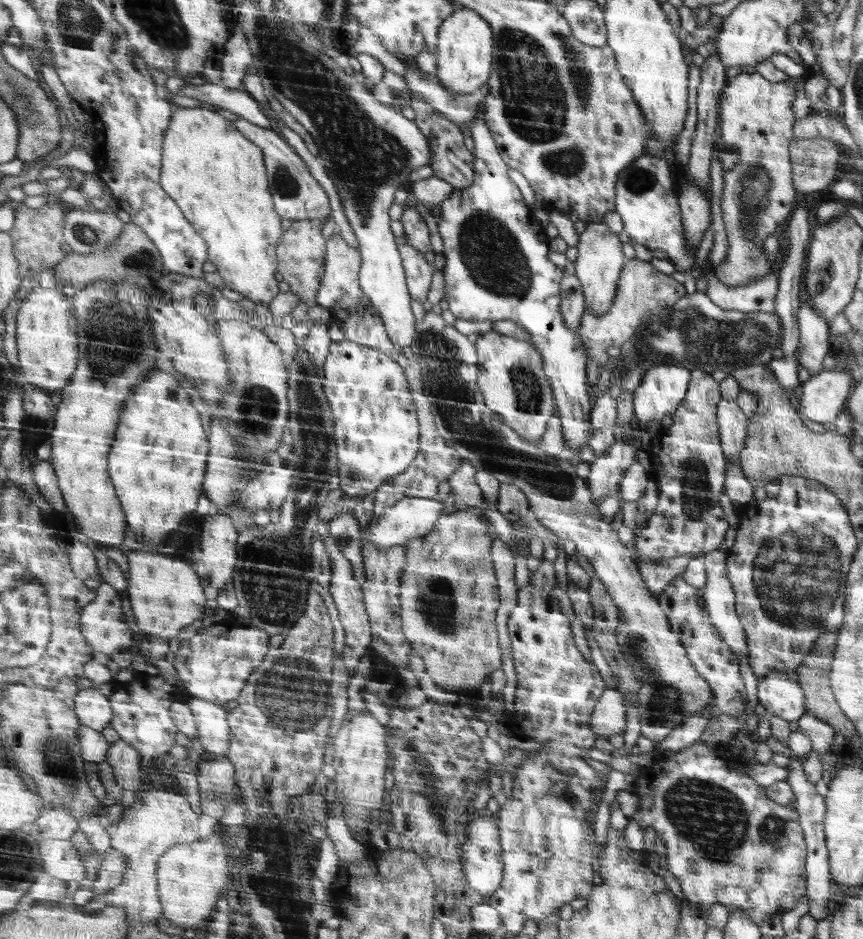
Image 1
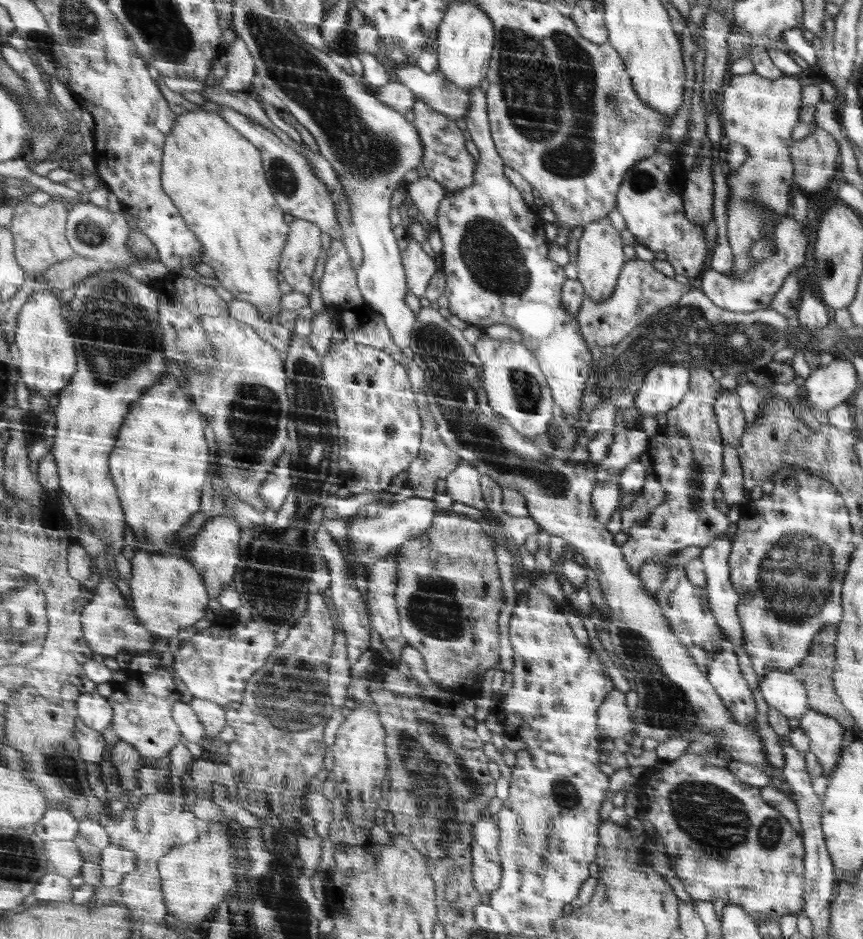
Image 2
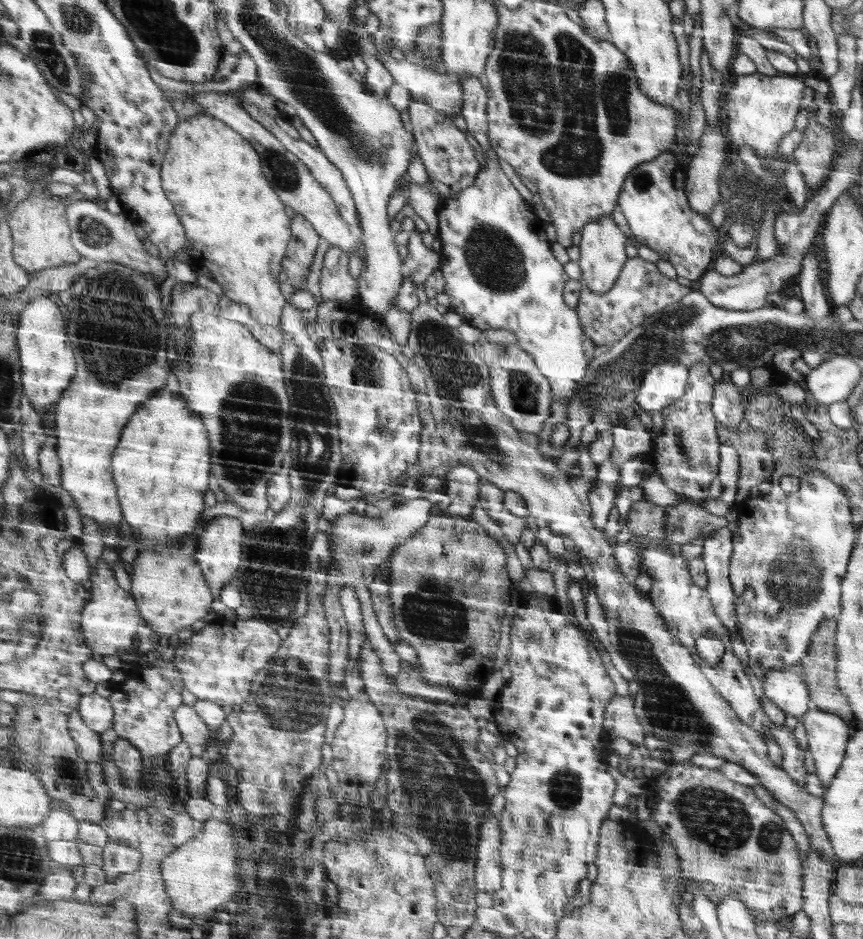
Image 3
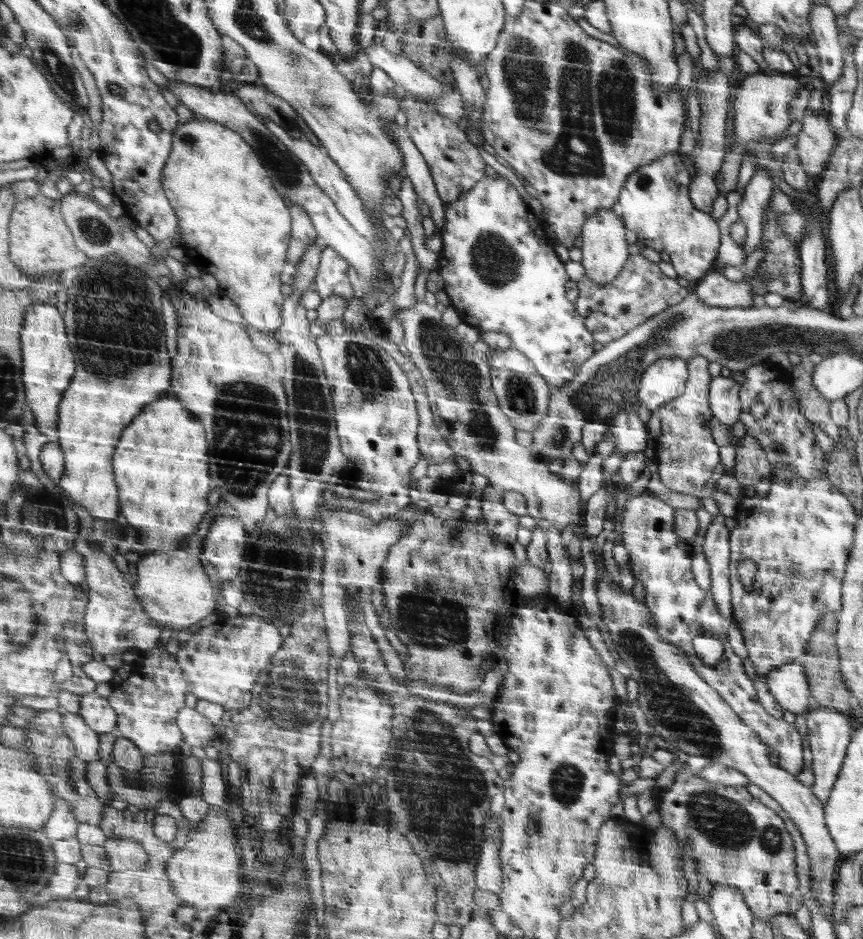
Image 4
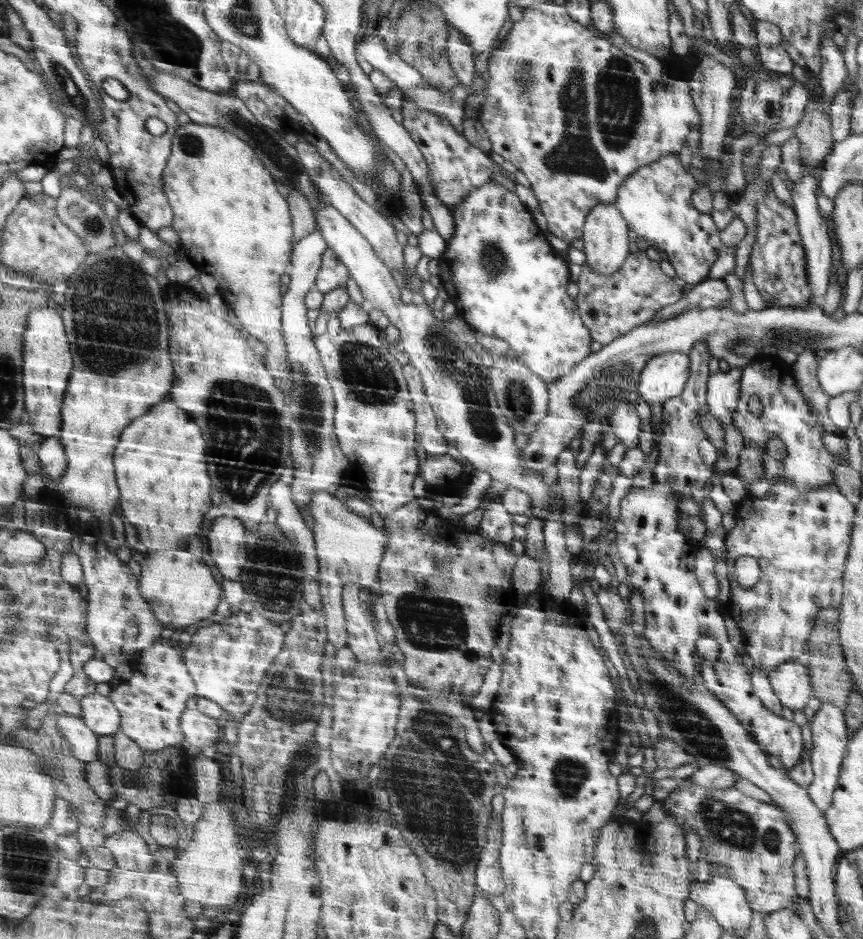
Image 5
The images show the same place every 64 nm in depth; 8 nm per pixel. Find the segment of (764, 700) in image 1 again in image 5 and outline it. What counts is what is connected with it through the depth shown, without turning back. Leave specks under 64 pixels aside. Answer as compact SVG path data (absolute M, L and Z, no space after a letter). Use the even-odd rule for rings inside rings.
M793 660L769 672L769 684L779 704L791 710L801 710L811 696L813 680L807 668L801 666L799 660Z

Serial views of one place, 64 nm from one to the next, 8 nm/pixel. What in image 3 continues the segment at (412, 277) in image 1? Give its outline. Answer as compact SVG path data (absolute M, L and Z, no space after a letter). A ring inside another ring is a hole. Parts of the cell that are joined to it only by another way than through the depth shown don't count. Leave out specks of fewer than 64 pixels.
M417 228L409 234L409 254L403 262L403 270L409 270L413 274L413 284L423 284L435 270L441 270L441 254L429 250L423 244L421 234L423 232L419 232Z

